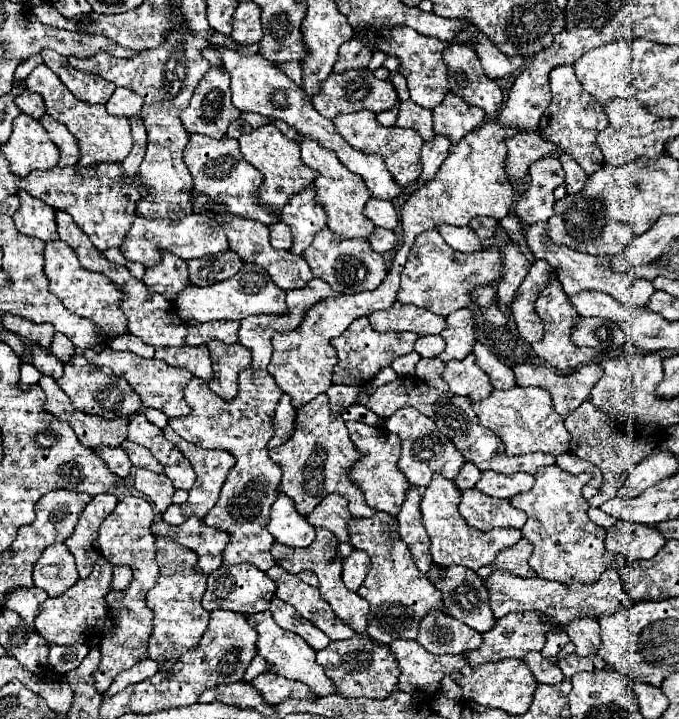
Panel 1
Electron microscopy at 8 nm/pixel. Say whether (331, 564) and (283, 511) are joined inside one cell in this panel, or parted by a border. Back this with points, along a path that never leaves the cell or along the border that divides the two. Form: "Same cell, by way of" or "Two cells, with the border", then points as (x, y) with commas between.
Two cells, with the border (276, 541), (279, 544), (283, 544), (283, 546), (288, 546), (289, 548), (308, 548), (313, 543), (313, 540), (315, 540), (316, 527)

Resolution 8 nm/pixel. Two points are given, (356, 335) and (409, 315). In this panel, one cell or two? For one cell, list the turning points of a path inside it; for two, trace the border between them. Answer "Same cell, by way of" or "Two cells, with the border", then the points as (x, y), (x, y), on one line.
Two cells, with the border (368, 317), (371, 326), (375, 330), (377, 330), (377, 332), (411, 331), (420, 334), (420, 336)

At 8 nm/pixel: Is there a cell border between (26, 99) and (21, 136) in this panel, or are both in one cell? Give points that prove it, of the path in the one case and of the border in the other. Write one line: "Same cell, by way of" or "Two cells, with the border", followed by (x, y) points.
Two cells, with the border (20, 113), (27, 114), (27, 116), (30, 116), (33, 120), (40, 121)

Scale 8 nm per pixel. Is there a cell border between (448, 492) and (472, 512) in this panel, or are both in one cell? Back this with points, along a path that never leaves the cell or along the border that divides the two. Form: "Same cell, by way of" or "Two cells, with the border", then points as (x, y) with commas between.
Two cells, with the border (462, 491), (460, 513), (469, 523), (469, 526), (483, 532), (498, 527), (521, 530)

